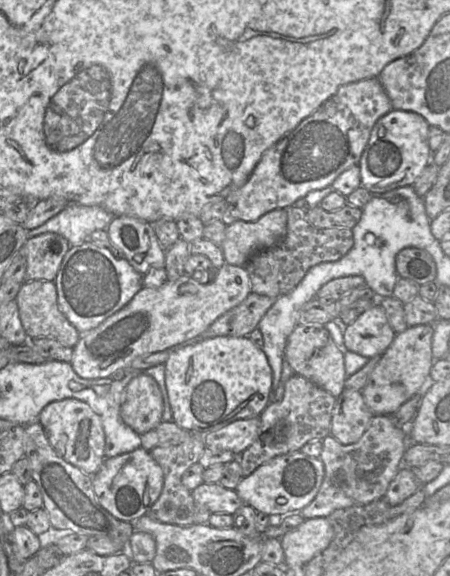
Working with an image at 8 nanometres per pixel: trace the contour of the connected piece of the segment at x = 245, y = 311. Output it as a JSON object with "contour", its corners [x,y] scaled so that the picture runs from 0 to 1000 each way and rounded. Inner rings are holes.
{"contour":[[[558,507],[540,524],[489,549],[447,582],[407,597],[413,601],[482,583],[551,583],[573,569],[576,559],[613,519]]]}

